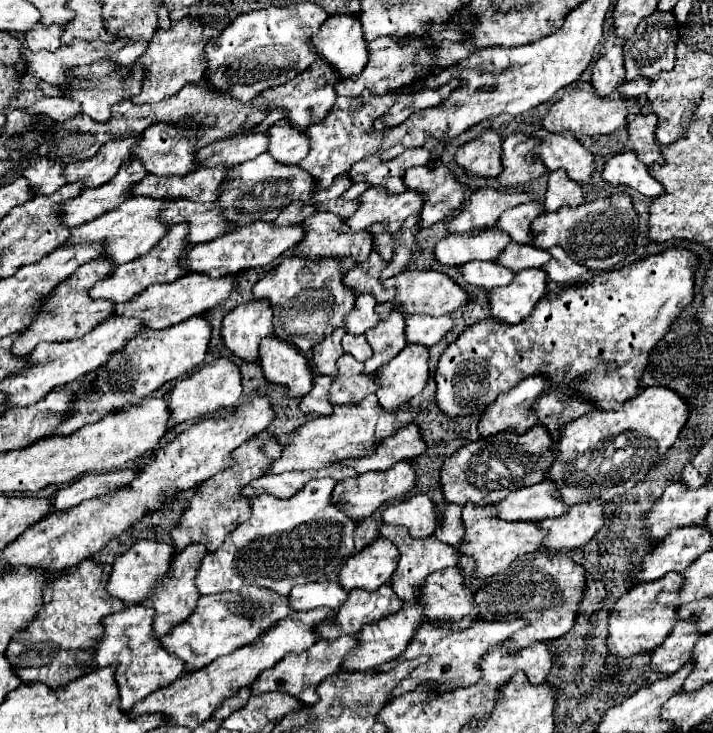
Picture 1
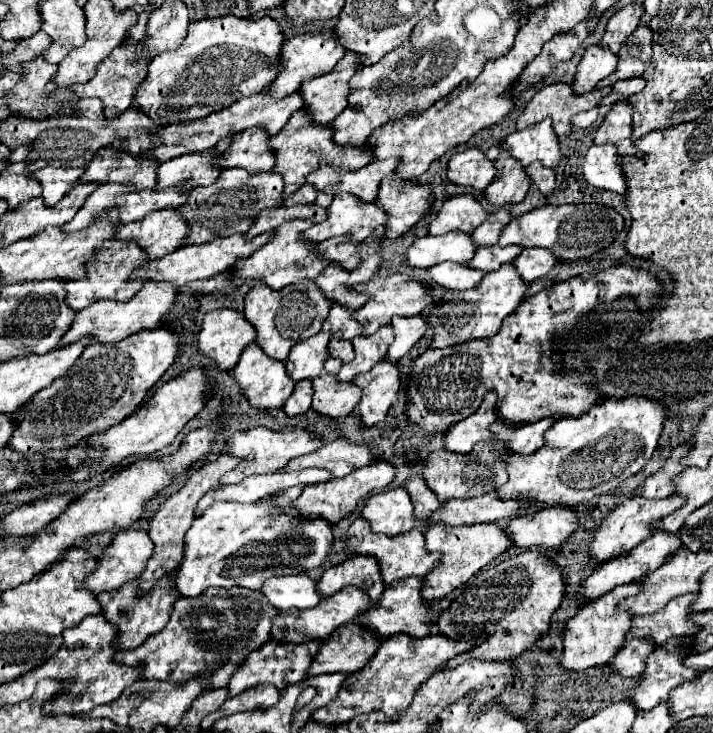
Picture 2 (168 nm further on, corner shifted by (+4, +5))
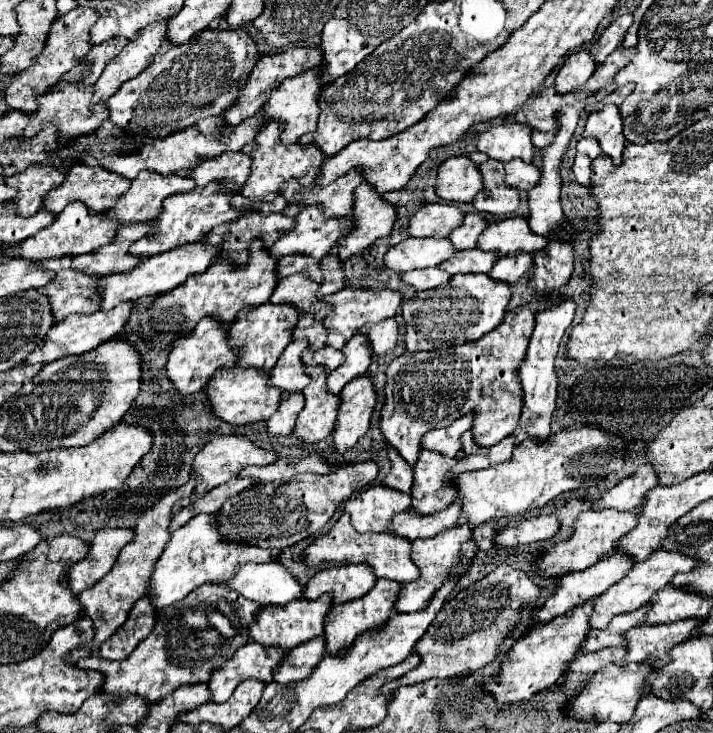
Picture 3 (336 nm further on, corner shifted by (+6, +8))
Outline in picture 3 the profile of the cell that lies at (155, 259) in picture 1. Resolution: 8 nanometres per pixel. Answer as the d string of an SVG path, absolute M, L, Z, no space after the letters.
M61 257L61 259L45 259L39 261L37 267L45 269L45 271L53 271L55 277L39 287L37 291L49 297L49 305L51 305L51 313L55 317L55 321L63 321L67 315L87 315L87 313L95 313L99 311L97 307L97 293L93 291L93 287L97 287L97 279L89 279L89 275L81 275L79 271L73 271L69 267L69 259L71 257Z

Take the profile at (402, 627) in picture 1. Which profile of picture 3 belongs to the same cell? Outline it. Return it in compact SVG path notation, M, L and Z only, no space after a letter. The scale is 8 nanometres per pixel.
M323 637L311 639L309 643L301 643L301 647L287 651L287 655L283 657L281 665L277 667L277 671L273 675L273 681L281 683L281 685L289 685L289 683L297 683L297 681L309 677L309 673L313 671L313 667L317 667L317 663L321 661L323 655L325 655Z

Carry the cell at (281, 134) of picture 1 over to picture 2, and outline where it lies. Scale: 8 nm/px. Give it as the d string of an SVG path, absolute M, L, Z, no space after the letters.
M253 126L237 134L233 144L223 154L223 168L245 168L249 172L263 172L275 166L275 152L269 146L271 136L261 128Z

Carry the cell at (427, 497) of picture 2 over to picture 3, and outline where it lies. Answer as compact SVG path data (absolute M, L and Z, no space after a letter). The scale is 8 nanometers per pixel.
M387 445L387 455L391 461L391 473L383 479L381 485L395 487L397 491L409 493L411 485L413 485L413 467L409 463L405 463L405 459L401 459L397 449L393 449L391 445Z

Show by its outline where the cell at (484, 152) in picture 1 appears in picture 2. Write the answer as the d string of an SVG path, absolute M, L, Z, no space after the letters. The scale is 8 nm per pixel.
M471 148L451 156L447 180L461 186L473 186L475 190L485 190L495 178L495 172L495 164L487 158L487 154L481 148Z

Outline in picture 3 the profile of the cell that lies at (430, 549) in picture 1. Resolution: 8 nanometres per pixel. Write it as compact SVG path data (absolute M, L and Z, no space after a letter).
M343 513L331 531L321 535L317 541L313 541L303 551L303 563L309 567L317 567L319 571L329 569L331 563L333 565L367 563L369 567L373 567L375 577L391 579L397 583L409 583L409 581L417 581L417 575L419 575L417 567L413 567L413 563L409 559L409 547L411 547L409 539L397 539L395 535L389 535L389 533L361 535L361 533L353 531L353 525L349 523L349 515Z

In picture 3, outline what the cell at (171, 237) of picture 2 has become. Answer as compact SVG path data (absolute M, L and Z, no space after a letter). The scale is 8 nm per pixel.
M153 221L117 229L115 239L109 245L93 251L89 255L73 257L71 267L85 275L97 275L97 277L133 269L137 263L141 263L141 259L133 259L133 255L129 255L129 247L131 247L131 243L141 239L141 235L145 235L145 231L149 231L149 223L153 223Z

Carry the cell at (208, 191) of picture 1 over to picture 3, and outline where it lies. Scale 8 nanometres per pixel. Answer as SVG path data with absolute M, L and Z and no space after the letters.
M71 203L69 207L65 207L65 211L61 211L61 215L57 215L57 219L49 227L41 229L39 233L35 233L33 237L27 237L17 245L11 245L11 247L5 245L3 251L5 255L15 255L31 261L35 259L43 261L43 259L63 257L63 255L83 255L109 243L109 239L113 239L115 233L117 233L117 223L109 223L109 219L105 219L105 213L89 215L85 207L81 207L81 203Z

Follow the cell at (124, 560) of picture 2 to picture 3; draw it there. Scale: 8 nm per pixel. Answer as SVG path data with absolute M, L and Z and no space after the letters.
M101 529L95 533L95 539L91 541L89 553L85 559L75 563L67 573L67 583L73 593L81 593L89 587L93 587L97 581L101 581L111 567L115 565L115 559L125 543L133 539L131 529Z

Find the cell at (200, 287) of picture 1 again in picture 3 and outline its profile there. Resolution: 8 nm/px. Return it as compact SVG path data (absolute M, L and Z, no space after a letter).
M121 303L121 307L115 307L109 313L97 311L97 313L91 313L91 315L69 315L67 319L63 319L61 323L55 323L47 331L45 341L41 343L41 347L37 347L31 355L27 355L23 365L35 365L35 363L45 365L45 363L51 363L55 359L61 359L61 357L87 353L87 351L99 347L101 343L113 339L115 335L119 335L123 325L125 325L125 321L129 319L129 315L131 315L131 303Z

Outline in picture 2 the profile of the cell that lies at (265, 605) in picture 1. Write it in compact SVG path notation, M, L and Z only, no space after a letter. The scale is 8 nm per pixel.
M211 588L199 594L197 598L181 596L177 598L169 624L157 632L155 636L149 636L141 646L133 650L119 650L115 658L119 662L147 662L147 670L143 670L145 680L167 680L167 682L185 682L187 678L195 678L195 674L207 674L207 670L213 670L215 662L223 662L223 658L231 658L233 662L239 662L239 658L247 658L255 648L263 646L271 632L271 620L279 614L271 602L267 602L267 596L259 590L249 588Z

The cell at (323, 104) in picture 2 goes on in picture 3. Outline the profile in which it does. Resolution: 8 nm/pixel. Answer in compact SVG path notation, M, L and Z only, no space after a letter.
M309 71L305 75L285 79L285 83L281 83L277 89L271 91L271 97L263 105L263 111L269 121L281 121L281 141L283 143L297 143L301 135L311 133L317 127L319 89L321 89L321 83L319 83L315 71Z

